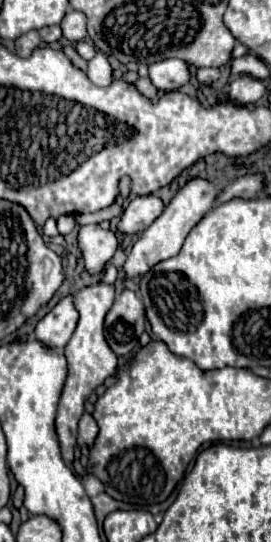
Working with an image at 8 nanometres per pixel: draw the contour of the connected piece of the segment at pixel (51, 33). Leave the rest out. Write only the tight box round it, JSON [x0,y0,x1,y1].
[39,26,61,44]

